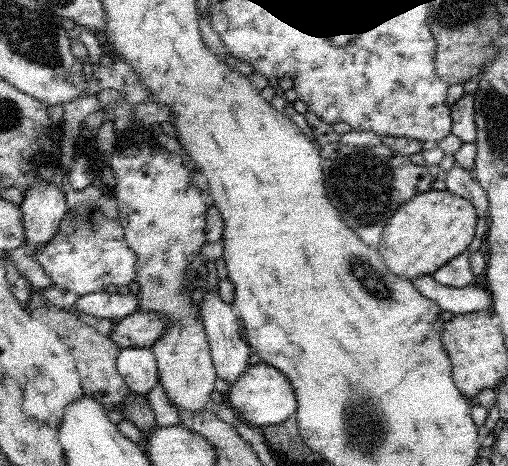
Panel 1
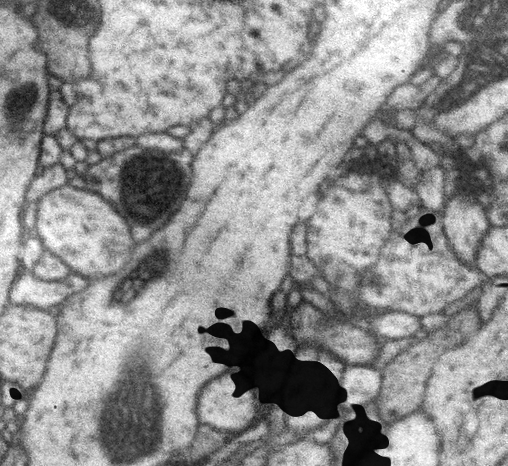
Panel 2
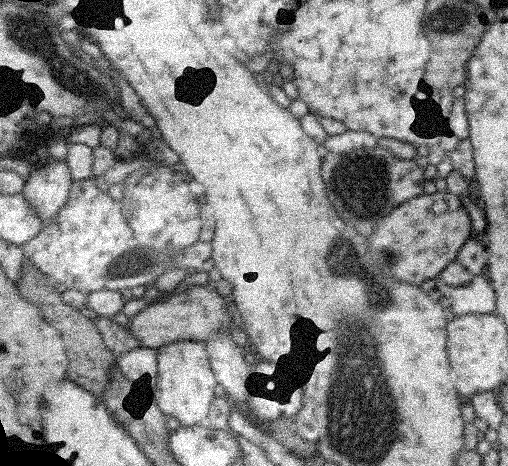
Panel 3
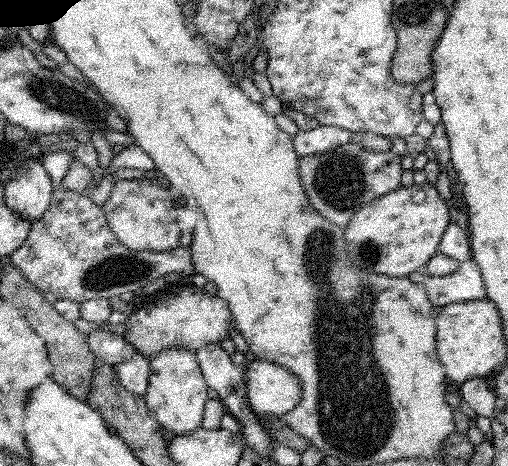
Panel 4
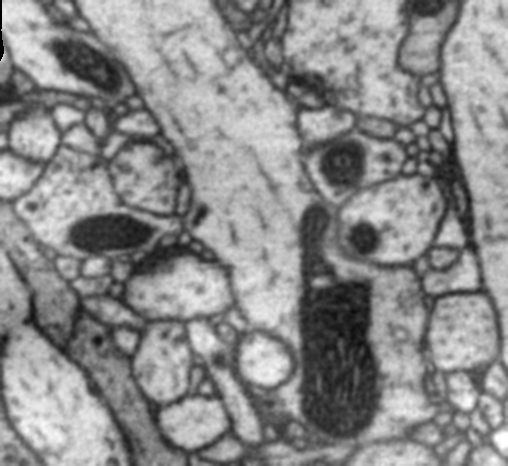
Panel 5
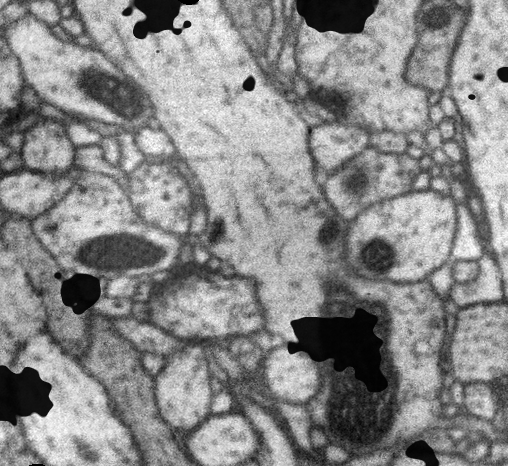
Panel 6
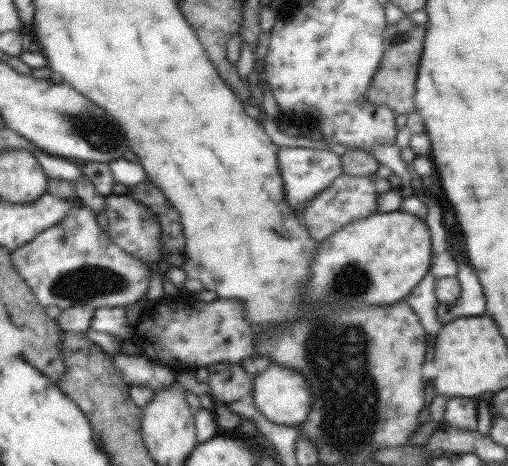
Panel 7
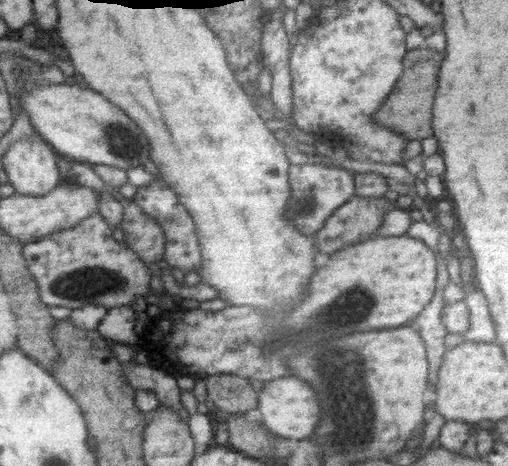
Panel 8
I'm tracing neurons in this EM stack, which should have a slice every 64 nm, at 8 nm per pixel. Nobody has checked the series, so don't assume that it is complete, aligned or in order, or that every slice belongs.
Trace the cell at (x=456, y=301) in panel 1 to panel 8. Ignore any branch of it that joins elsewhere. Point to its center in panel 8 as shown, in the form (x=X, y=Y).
(x=481, y=330)

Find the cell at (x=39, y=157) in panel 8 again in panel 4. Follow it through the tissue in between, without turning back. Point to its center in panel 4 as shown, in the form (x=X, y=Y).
(x=28, y=191)

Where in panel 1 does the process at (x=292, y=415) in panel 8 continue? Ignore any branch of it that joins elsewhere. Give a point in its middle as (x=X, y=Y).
(x=263, y=396)

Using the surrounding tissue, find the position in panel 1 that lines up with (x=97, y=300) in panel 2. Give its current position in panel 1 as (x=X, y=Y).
(x=406, y=302)

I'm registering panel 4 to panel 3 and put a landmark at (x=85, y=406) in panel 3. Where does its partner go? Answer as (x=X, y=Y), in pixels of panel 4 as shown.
(x=78, y=416)

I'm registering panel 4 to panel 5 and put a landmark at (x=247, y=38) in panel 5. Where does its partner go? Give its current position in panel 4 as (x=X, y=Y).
(x=231, y=66)

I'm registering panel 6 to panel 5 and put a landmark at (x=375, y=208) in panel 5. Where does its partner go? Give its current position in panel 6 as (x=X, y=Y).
(x=393, y=222)

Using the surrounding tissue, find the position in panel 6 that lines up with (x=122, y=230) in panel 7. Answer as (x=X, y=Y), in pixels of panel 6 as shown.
(x=146, y=199)

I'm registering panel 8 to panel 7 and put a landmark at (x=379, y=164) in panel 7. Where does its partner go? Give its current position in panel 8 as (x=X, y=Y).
(x=394, y=185)

